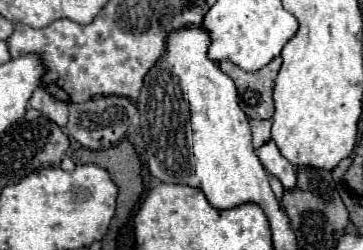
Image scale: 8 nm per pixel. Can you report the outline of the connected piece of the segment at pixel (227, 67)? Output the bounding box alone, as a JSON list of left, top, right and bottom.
[220,58,282,120]

